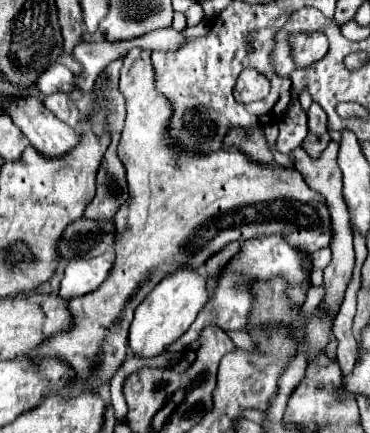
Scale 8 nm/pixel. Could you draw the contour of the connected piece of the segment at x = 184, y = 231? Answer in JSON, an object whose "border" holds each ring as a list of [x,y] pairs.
{"border":[[[132,48],[124,56],[120,70],[120,92],[126,100],[126,126],[118,144],[118,156],[128,172],[126,178],[130,198],[116,214],[116,228],[120,230],[114,250],[118,258],[110,276],[98,290],[78,296],[70,302],[74,328],[70,332],[52,336],[34,352],[34,360],[56,356],[66,360],[76,370],[76,378],[68,396],[94,392],[100,384],[114,376],[126,358],[126,336],[136,306],[152,292],[154,284],[158,284],[162,276],[174,272],[178,266],[200,268],[210,256],[220,252],[232,240],[244,242],[260,234],[278,234],[290,246],[308,254],[328,248],[332,240],[326,200],[322,200],[322,196],[318,196],[318,192],[314,192],[302,180],[302,174],[294,166],[284,168],[274,164],[254,164],[254,160],[250,160],[250,156],[246,158],[244,152],[238,152],[238,148],[220,148],[218,152],[210,152],[210,156],[190,156],[190,152],[178,152],[178,148],[170,148],[170,144],[166,144],[166,120],[170,120],[172,108],[170,100],[154,90],[150,50]]]}

